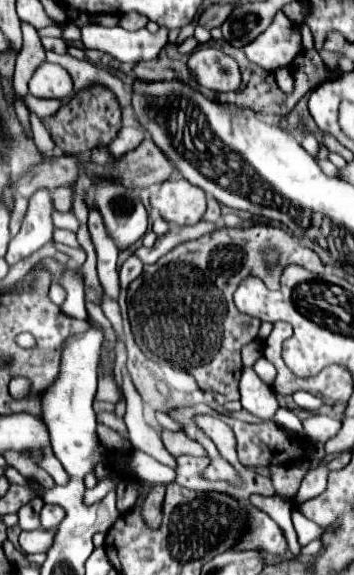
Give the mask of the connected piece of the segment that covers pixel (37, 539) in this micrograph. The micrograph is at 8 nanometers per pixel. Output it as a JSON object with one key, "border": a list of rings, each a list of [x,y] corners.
{"border":[[[36,529],[36,531],[22,531],[20,533],[20,547],[24,553],[46,553],[46,549],[52,545],[54,533]]]}

